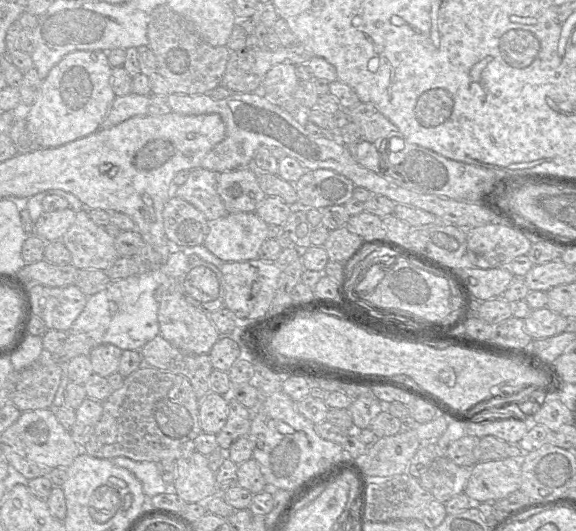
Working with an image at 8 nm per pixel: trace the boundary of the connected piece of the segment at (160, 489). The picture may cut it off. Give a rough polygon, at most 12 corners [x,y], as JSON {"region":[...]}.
{"region":[[110,459],[131,471],[147,498],[172,490],[156,462]]}

